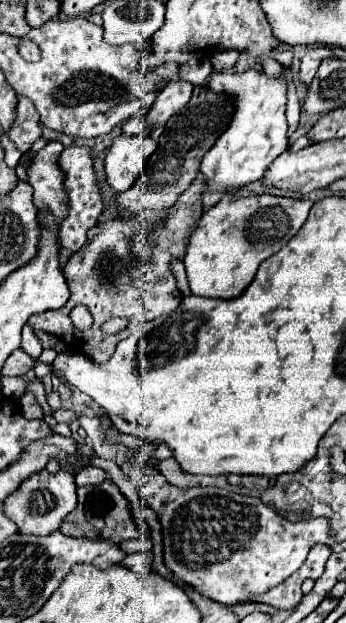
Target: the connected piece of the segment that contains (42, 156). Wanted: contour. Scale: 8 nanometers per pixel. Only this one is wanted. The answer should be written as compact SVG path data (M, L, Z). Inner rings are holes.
M46 143L28 167L28 183L34 187L36 209L48 207L52 215L60 221L66 213L66 195L62 189L62 171L58 167L58 157L62 153L60 143Z

